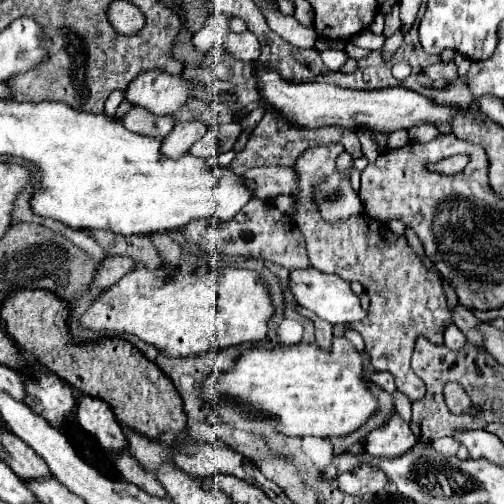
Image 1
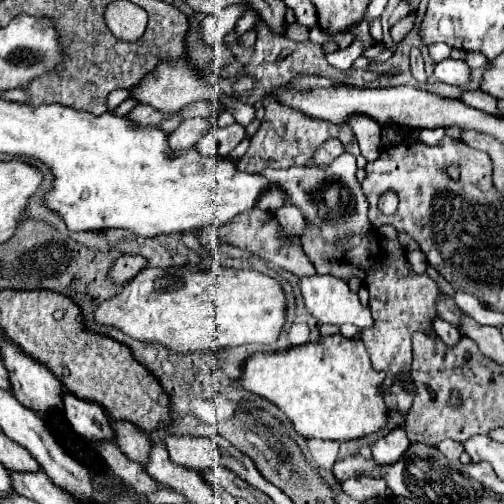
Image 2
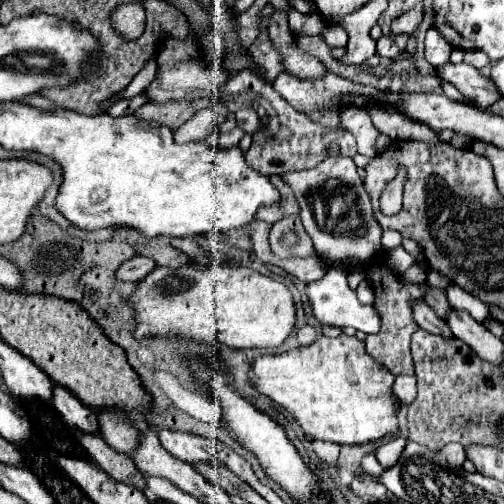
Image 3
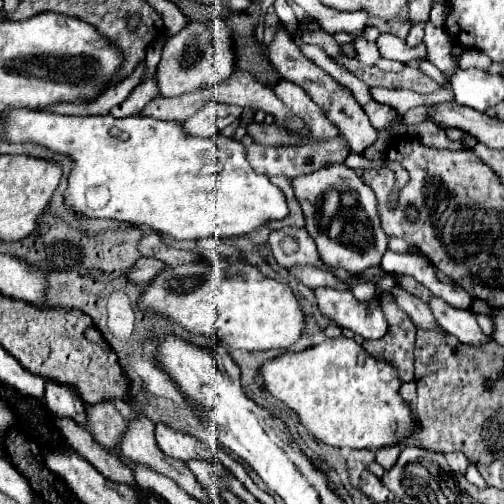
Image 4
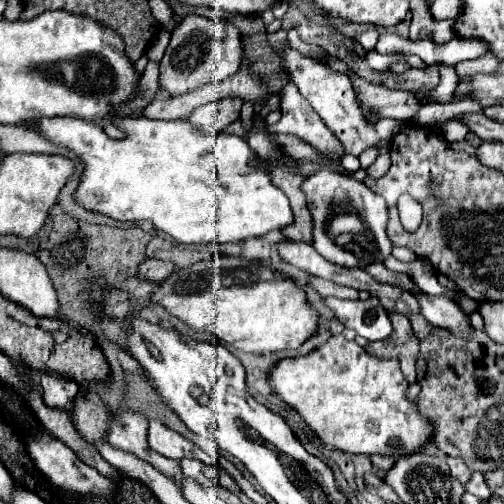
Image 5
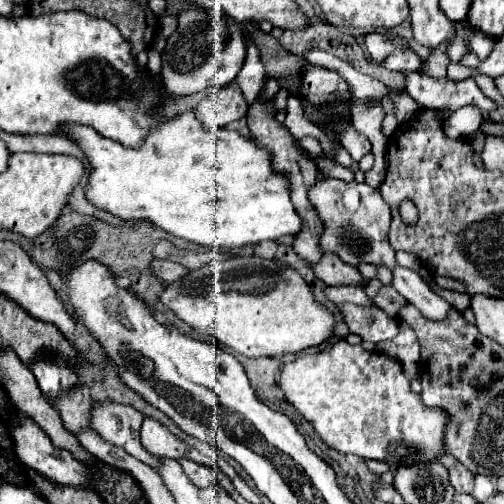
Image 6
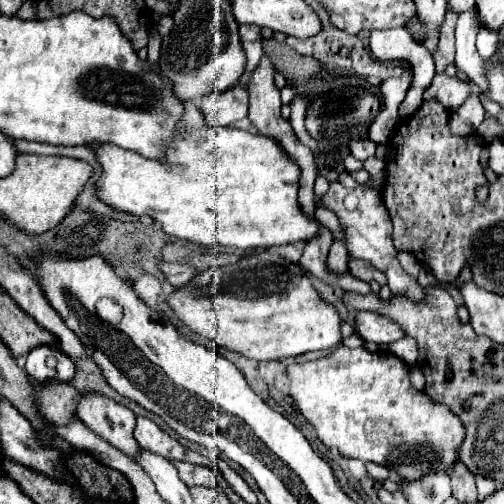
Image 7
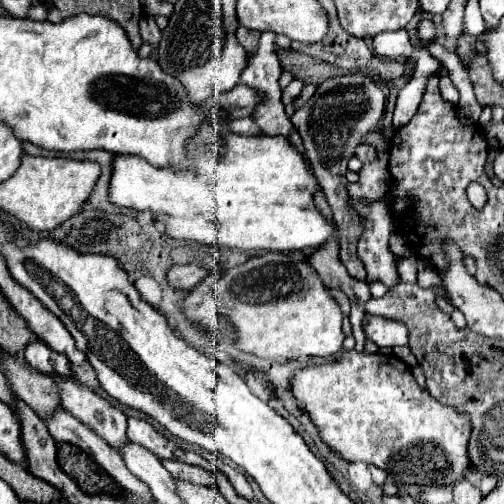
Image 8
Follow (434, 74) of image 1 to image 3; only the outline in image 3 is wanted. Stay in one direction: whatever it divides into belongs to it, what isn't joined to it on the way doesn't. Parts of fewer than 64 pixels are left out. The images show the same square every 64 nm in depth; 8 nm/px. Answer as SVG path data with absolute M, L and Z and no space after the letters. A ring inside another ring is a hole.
M460 62L446 64L436 68L436 71L440 78L452 82L460 90L460 94L470 98L470 102L480 110L488 110L496 100L502 98L500 90L496 90L496 84L492 84L490 76L484 76L474 66Z

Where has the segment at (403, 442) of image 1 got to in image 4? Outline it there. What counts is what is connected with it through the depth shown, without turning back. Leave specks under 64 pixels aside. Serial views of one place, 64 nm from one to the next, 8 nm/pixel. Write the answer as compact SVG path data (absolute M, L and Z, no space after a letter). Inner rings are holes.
M400 446L380 448L380 450L376 452L376 462L378 462L384 470L388 470L388 468L392 468L392 466L394 466L394 462L396 462L398 454L400 454Z

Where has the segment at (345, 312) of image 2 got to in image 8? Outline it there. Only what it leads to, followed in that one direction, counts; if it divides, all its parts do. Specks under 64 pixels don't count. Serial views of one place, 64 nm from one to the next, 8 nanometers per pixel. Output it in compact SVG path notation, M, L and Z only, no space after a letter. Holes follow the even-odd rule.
M364 316L364 332L366 338L374 340L378 348L396 348L396 346L408 346L408 328L400 322L382 318L382 316Z

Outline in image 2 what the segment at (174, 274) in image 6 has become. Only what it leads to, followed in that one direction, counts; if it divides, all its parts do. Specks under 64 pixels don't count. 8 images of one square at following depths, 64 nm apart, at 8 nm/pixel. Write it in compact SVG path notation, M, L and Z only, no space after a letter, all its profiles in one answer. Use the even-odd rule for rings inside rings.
M124 254L124 256L120 256L120 260L116 260L116 268L110 270L110 276L112 276L114 282L124 284L124 282L132 280L132 276L136 276L138 272L142 272L146 264L148 264L148 262L146 262L142 256Z

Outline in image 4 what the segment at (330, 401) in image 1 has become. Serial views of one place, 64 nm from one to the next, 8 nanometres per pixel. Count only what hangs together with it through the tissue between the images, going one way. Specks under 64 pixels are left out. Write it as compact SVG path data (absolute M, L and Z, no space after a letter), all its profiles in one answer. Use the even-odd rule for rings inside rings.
M346 336L326 338L322 344L312 346L298 354L284 354L276 360L270 360L262 368L264 390L270 392L276 400L290 406L306 430L320 442L336 446L336 448L352 448L352 450L368 450L368 448L388 448L400 444L406 438L412 438L412 412L408 412L408 404L400 396L402 380L396 376L396 368L386 360L372 358L360 344Z

